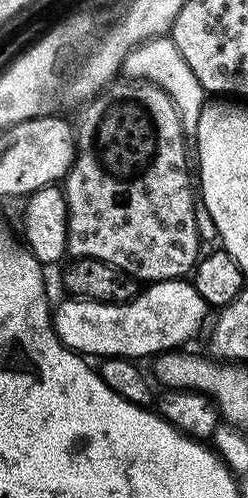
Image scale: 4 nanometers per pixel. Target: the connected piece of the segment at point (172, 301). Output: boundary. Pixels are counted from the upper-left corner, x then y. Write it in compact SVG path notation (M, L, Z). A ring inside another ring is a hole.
M182 278L154 280L148 286L142 287L126 304L104 304L94 300L65 298L58 308L56 305L52 309L52 313L55 334L72 352L86 358L153 358L160 353L188 345L185 343L195 339L200 334L201 327L203 332L210 319L211 309L203 302L203 298L199 298L199 290L195 290L193 283Z

